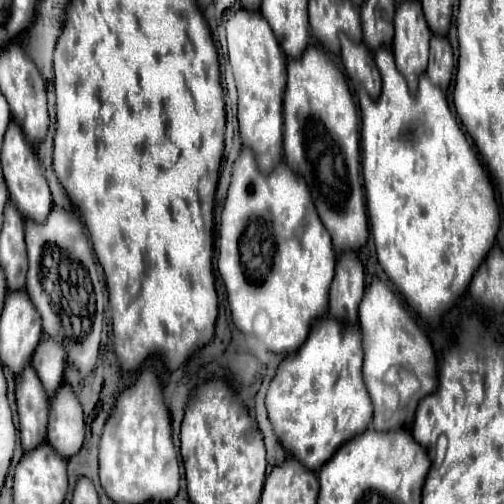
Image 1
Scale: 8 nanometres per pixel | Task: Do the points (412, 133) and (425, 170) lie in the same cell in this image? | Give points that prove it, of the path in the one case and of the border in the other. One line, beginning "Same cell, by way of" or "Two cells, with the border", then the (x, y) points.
Same cell, by way of (433, 164)

